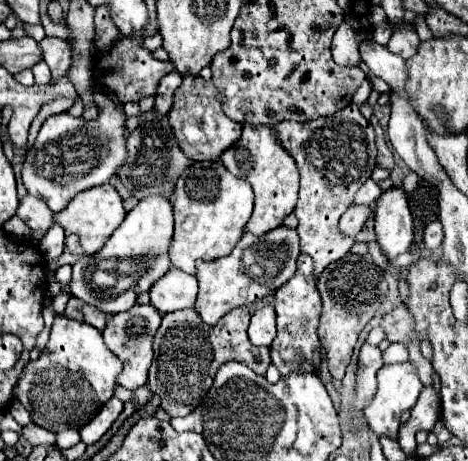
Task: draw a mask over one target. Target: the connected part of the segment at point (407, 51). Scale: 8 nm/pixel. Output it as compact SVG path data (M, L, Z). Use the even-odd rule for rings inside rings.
M401 23L393 31L388 43L388 49L407 60L412 57L417 51L417 45L419 45L419 37L413 29L413 25L409 23Z

